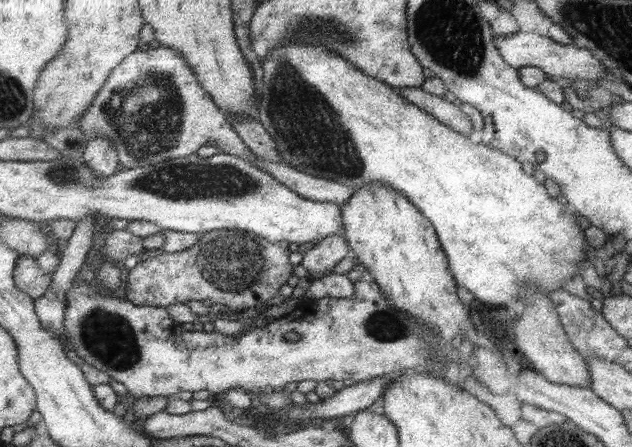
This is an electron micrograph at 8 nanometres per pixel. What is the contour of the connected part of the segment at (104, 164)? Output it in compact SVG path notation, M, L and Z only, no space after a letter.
M101 135L86 142L81 159L97 178L107 178L119 169L115 147L110 144L111 141Z

